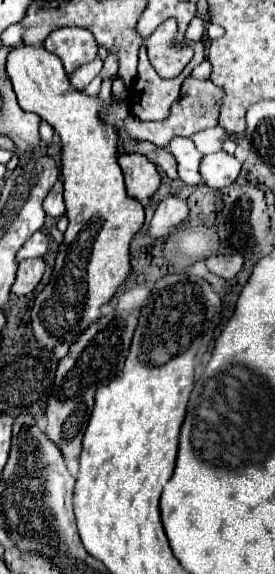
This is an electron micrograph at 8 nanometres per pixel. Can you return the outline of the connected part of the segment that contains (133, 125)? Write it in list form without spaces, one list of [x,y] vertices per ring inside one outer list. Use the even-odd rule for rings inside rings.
[[[187,79],[181,87],[181,99],[171,107],[171,113],[165,121],[157,121],[157,123],[145,123],[135,119],[133,115],[129,115],[123,121],[123,129],[129,137],[135,139],[143,139],[143,141],[151,141],[157,147],[165,147],[173,137],[181,135],[181,137],[193,137],[195,133],[215,127],[217,125],[217,117],[219,117],[219,107],[221,107],[221,97],[223,91],[219,87],[215,87],[211,81],[199,81],[199,79]]]

